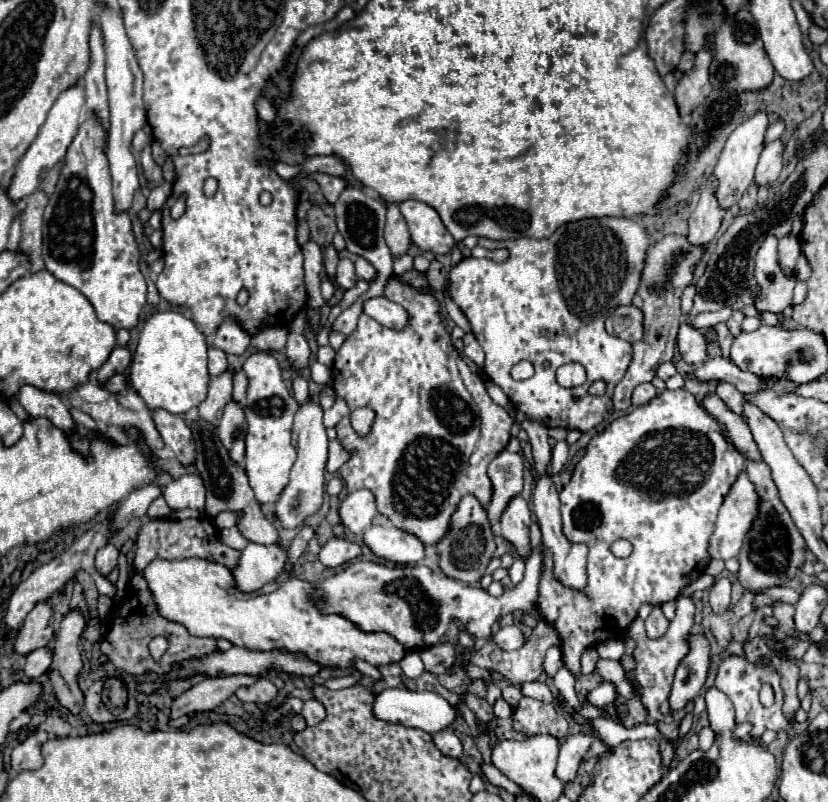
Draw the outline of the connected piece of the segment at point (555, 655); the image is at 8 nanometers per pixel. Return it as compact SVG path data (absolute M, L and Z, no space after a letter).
M552 647L548 649L546 653L546 659L544 659L544 671L548 673L548 677L554 677L554 673L562 667L562 655L560 655L560 647Z

